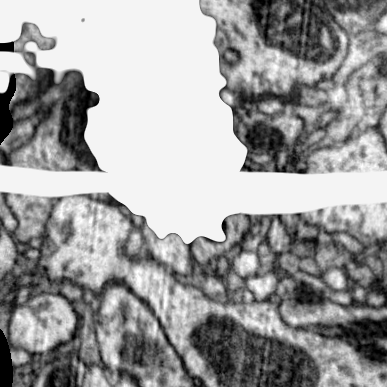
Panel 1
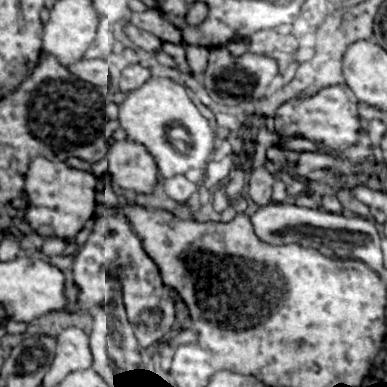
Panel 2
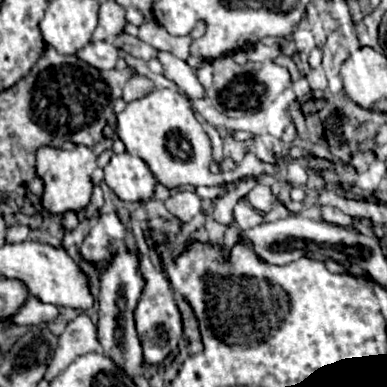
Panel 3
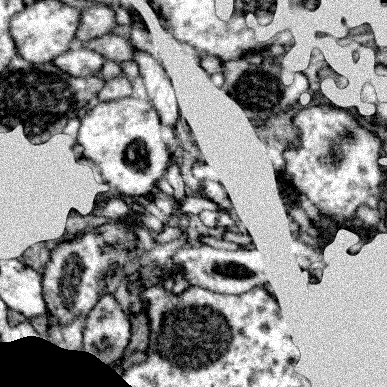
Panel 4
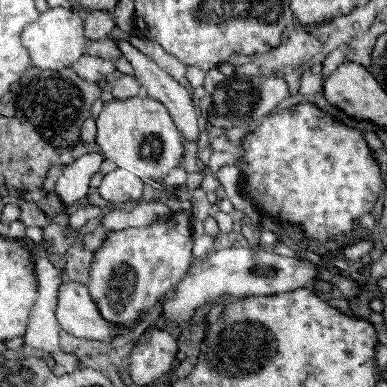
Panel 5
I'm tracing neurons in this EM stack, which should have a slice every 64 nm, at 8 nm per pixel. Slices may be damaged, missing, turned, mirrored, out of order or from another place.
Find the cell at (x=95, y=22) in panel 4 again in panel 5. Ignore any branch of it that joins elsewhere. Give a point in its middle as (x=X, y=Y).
(x=98, y=25)

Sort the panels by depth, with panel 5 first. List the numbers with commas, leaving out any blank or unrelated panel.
5, 4, 3, 2, 1

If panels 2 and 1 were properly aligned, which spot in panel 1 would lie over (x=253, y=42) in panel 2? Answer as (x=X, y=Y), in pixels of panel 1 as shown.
(x=286, y=93)

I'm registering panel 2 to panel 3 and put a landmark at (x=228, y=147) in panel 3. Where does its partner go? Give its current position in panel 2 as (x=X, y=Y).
(x=223, y=133)

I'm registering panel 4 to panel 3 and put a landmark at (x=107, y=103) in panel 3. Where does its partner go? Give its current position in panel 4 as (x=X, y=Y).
(x=76, y=111)

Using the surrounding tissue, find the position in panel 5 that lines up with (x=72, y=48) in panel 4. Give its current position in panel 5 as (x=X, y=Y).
(x=83, y=53)

